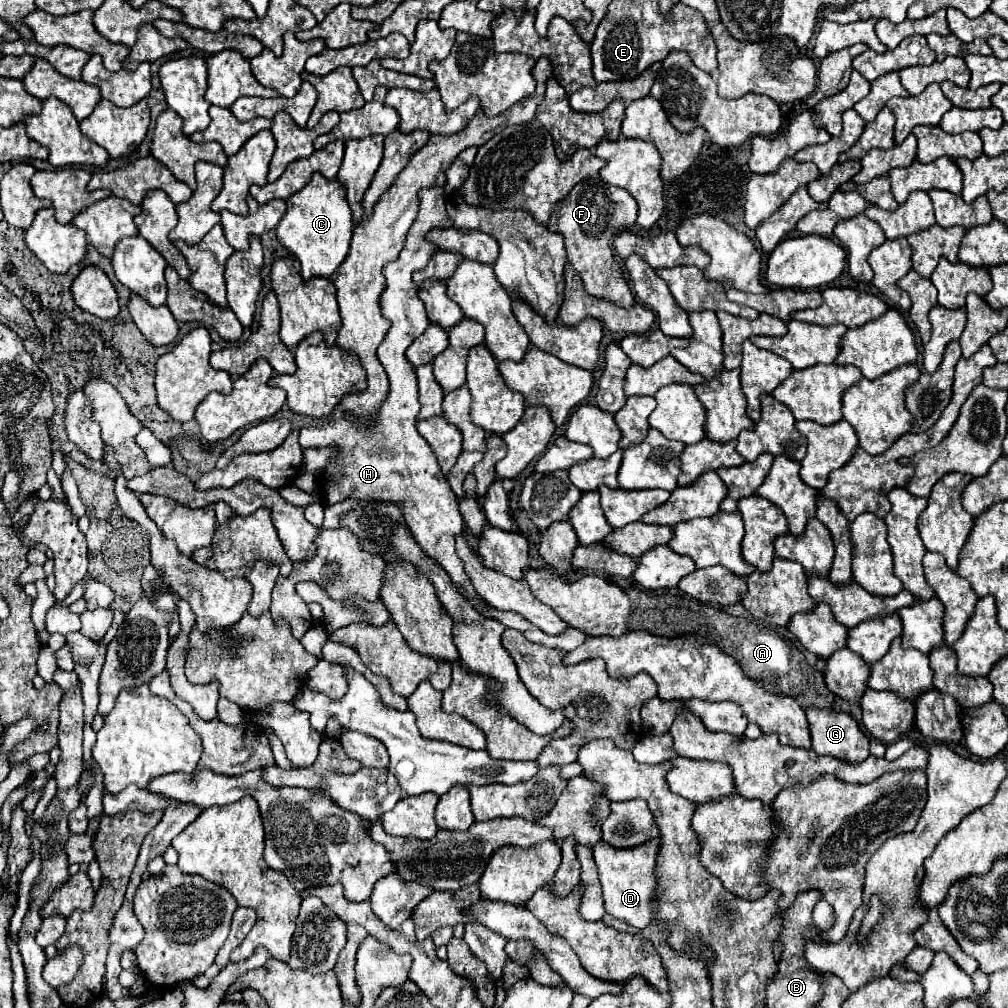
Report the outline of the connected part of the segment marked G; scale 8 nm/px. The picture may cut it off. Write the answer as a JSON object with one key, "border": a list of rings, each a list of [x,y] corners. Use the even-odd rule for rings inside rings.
{"border":[[[807,709],[813,751],[833,755],[845,763],[861,763],[869,757],[869,739],[847,713]]]}

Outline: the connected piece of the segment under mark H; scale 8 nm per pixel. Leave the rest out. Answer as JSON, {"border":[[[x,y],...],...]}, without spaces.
{"border":[[[441,187],[423,189],[419,193],[419,199],[421,199],[419,213],[409,229],[405,245],[399,257],[387,263],[383,271],[385,291],[381,293],[381,315],[385,315],[385,319],[391,321],[391,327],[377,349],[377,357],[389,375],[389,397],[381,407],[379,413],[381,419],[373,425],[373,429],[363,431],[361,427],[355,427],[355,423],[351,423],[345,415],[341,415],[339,419],[331,419],[323,427],[301,429],[299,443],[303,449],[321,449],[321,447],[337,449],[337,455],[329,461],[319,481],[321,495],[325,499],[323,507],[335,505],[349,497],[353,499],[375,497],[383,501],[403,503],[405,521],[417,545],[449,573],[451,581],[457,587],[461,587],[469,595],[469,599],[477,599],[479,607],[475,609],[479,613],[485,613],[489,605],[473,591],[473,581],[469,579],[469,575],[465,575],[463,563],[455,553],[455,539],[457,535],[465,533],[465,523],[459,513],[457,497],[453,495],[445,475],[441,473],[441,467],[433,451],[429,449],[427,441],[415,429],[417,415],[419,415],[417,377],[415,377],[415,369],[405,359],[405,351],[415,341],[415,337],[427,329],[429,319],[425,313],[425,305],[417,295],[417,287],[411,281],[411,275],[415,271],[425,269],[425,265],[429,263],[435,251],[435,245],[431,245],[425,239],[425,235],[433,227],[439,229],[451,227],[451,219],[447,217],[445,211],[445,199]]]}

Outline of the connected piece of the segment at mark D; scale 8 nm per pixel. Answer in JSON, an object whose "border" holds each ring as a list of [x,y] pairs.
{"border":[[[603,839],[593,845],[593,857],[595,865],[599,869],[599,881],[603,885],[603,899],[605,899],[605,911],[611,917],[617,917],[625,923],[629,923],[635,929],[643,929],[651,923],[653,909],[651,909],[651,897],[655,889],[655,855],[659,849],[659,839],[647,841],[643,845],[631,847],[631,849],[617,849]]]}

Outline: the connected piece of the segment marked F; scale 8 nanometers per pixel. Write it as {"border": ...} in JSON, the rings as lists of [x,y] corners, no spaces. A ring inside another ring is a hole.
{"border":[[[587,179],[587,181],[581,181],[577,183],[569,197],[555,209],[557,213],[551,215],[549,223],[547,223],[547,229],[553,231],[553,233],[561,233],[565,237],[565,249],[567,249],[567,261],[573,265],[573,269],[577,271],[577,275],[581,277],[583,281],[583,287],[589,295],[593,297],[599,297],[599,299],[605,299],[605,301],[611,301],[619,307],[633,307],[635,305],[635,299],[629,291],[629,285],[627,281],[623,279],[623,273],[621,273],[621,267],[619,263],[615,261],[615,253],[613,253],[613,241],[615,237],[623,231],[623,229],[629,229],[635,219],[637,219],[637,201],[625,191],[625,189],[619,189],[619,187],[613,187],[613,185],[607,185],[603,183],[601,179]]]}

